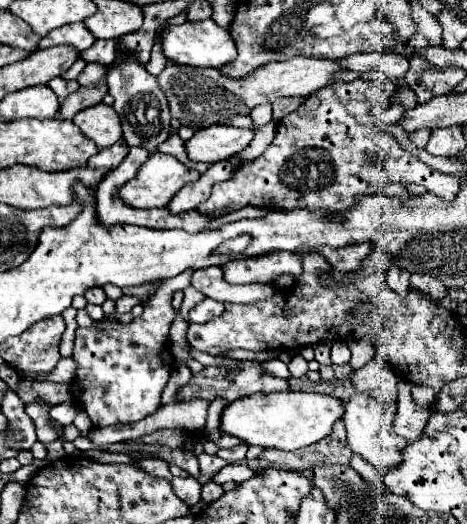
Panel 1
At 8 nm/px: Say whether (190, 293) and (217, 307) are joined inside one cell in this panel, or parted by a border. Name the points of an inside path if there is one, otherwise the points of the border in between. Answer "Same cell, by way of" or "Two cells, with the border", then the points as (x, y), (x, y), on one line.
Two cells, with the border (191, 323), (189, 317), (190, 310), (194, 306), (196, 306), (196, 304), (199, 304), (205, 297)

